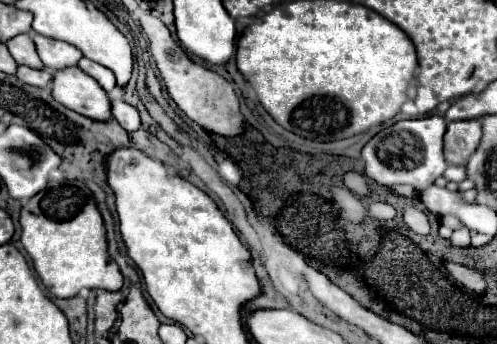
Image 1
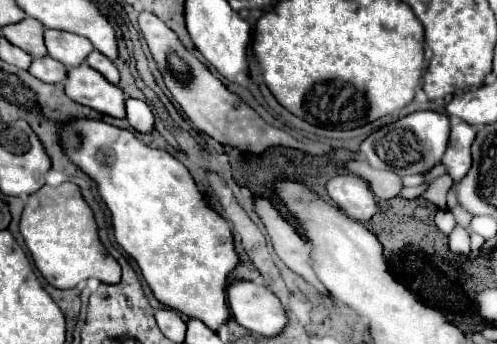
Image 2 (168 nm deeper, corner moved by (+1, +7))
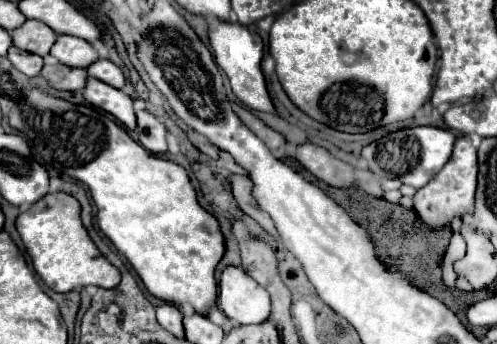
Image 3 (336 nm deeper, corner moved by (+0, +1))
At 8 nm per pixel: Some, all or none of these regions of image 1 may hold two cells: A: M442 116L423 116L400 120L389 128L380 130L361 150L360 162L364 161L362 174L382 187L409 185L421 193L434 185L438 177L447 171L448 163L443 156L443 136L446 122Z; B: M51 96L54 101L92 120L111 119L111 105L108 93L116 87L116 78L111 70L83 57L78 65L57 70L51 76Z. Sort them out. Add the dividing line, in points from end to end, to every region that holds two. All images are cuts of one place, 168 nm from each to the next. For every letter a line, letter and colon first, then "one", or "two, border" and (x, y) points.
A: one
B: two, border (76, 65), (85, 71), (107, 93)

